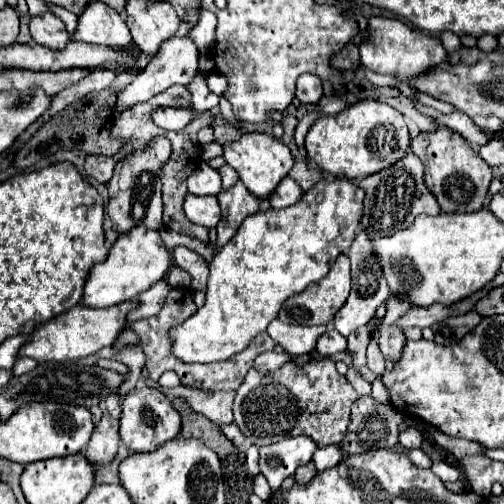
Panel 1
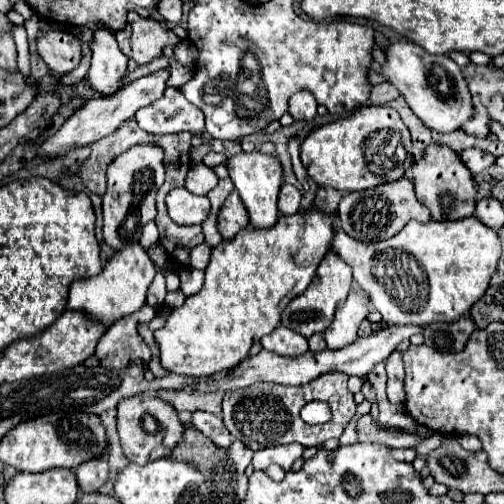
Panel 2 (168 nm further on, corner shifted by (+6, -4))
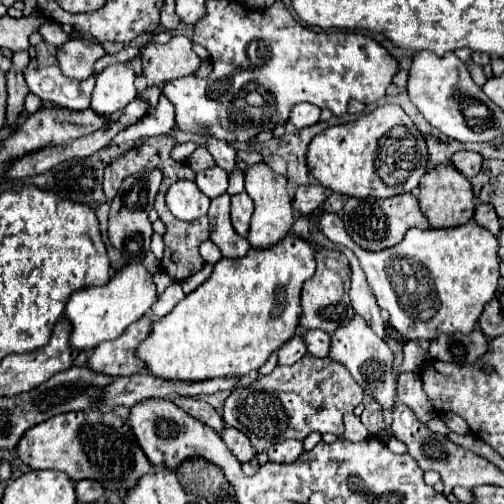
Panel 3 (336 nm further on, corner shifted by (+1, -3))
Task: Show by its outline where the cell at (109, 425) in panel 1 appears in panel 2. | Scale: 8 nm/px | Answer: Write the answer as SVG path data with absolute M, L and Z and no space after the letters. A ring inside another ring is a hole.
M107 456L101 460L89 460L89 464L81 464L75 470L77 476L77 484L81 488L81 492L89 494L89 492L97 492L109 476L109 466L107 466Z

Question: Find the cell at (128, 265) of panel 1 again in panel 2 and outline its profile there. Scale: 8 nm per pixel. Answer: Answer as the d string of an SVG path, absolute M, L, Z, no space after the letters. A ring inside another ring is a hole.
M129 244L121 252L115 252L115 256L107 262L101 274L87 280L75 280L71 284L67 308L85 312L91 320L111 326L117 320L137 312L145 304L145 294L155 272L157 268L147 256L147 252L139 244Z

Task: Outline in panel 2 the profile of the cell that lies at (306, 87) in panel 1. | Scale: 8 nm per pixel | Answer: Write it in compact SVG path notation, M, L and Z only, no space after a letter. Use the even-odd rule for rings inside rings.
M297 92L289 98L289 114L295 120L313 120L317 114L317 102L309 92Z

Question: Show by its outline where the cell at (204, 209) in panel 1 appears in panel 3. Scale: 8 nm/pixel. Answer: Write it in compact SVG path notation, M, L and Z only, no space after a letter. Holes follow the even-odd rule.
M176 181L166 193L166 205L174 217L182 221L194 221L206 215L210 199L202 195L192 181Z

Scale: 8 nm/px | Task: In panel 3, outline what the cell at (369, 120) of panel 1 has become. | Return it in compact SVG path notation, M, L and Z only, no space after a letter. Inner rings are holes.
M382 105L352 123L328 127L310 141L306 157L320 185L348 197L384 199L414 191L428 165L424 137L398 105Z

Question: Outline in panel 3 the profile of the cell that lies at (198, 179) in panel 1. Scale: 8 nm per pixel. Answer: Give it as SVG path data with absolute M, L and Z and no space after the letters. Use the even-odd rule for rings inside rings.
M210 167L210 169L198 171L194 183L198 185L198 189L200 189L204 195L208 195L210 199L214 199L214 197L226 193L228 173L222 171L222 167Z

